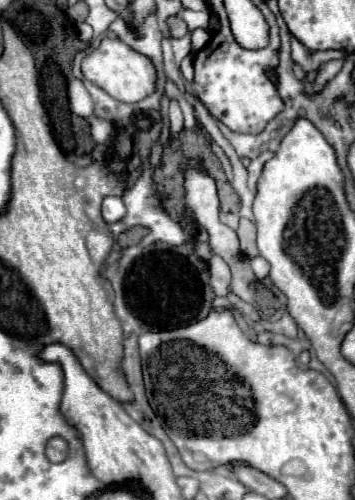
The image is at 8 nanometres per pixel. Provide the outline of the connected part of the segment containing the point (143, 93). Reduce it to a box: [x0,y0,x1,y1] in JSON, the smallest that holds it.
[83,38,157,104]

